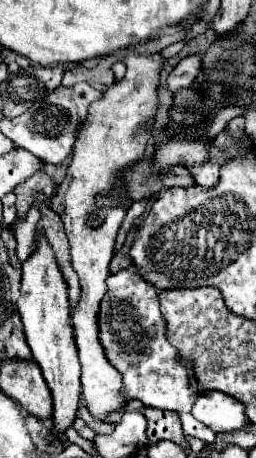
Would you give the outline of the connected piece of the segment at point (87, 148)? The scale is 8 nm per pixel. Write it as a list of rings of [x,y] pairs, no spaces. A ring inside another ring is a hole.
[[[125,56],[123,58],[127,72],[123,82],[113,84],[103,92],[99,102],[89,106],[89,116],[85,126],[79,130],[79,138],[75,140],[75,148],[71,154],[71,164],[67,170],[65,180],[57,186],[55,196],[51,198],[51,210],[55,210],[63,224],[71,244],[71,262],[81,282],[81,300],[73,314],[73,330],[75,330],[75,344],[79,350],[79,360],[83,366],[81,386],[83,386],[83,400],[87,410],[105,420],[109,412],[119,410],[125,406],[123,398],[119,396],[121,390],[121,374],[107,362],[103,348],[99,344],[99,328],[97,328],[97,312],[99,302],[107,292],[105,278],[109,276],[109,262],[113,258],[115,236],[117,230],[127,216],[125,206],[97,206],[97,196],[113,196],[119,200],[129,200],[127,182],[123,180],[123,172],[143,160],[145,148],[153,134],[147,128],[141,128],[143,122],[153,118],[157,108],[157,88],[159,88],[159,70],[161,70],[161,56]],[[91,218],[103,218],[99,226],[91,226]]]

